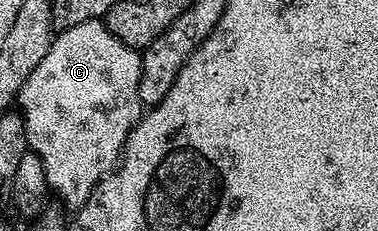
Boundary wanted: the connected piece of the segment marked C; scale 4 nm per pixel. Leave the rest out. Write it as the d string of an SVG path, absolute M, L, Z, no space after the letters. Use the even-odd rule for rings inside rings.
M99 19L97 21L89 21L88 23L76 23L76 27L63 29L55 36L48 47L48 55L44 55L44 59L40 59L40 63L36 63L36 71L32 71L32 75L28 75L24 87L18 92L16 105L24 119L26 144L29 152L35 153L44 163L53 196L63 206L77 211L93 195L95 189L98 188L98 182L105 179L108 174L113 173L119 164L120 154L125 150L128 135L132 132L134 125L140 120L144 112L144 106L140 103L140 95L138 94L140 91L141 70L141 52L132 47L128 47L124 43L120 43L120 39L116 39L116 35L112 35L112 31L108 31L105 20Z

